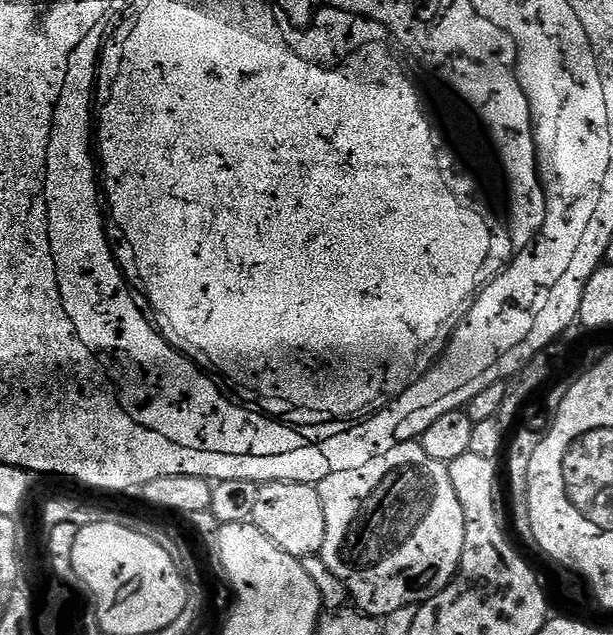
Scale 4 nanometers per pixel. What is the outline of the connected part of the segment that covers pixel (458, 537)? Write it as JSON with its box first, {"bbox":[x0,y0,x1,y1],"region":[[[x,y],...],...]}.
{"bbox":[317,441,465,619],"region":[[[403,441],[395,445],[393,451],[385,451],[385,455],[365,463],[365,467],[357,467],[353,471],[337,471],[329,475],[324,481],[319,482],[317,488],[321,495],[321,507],[325,507],[325,543],[321,556],[325,567],[329,567],[329,571],[333,571],[333,575],[337,575],[337,579],[345,583],[354,608],[369,614],[370,617],[386,619],[390,613],[399,613],[407,608],[410,610],[429,600],[455,578],[465,547],[465,511],[461,511],[461,499],[457,499],[457,491],[453,491],[453,479],[449,479],[447,465],[425,455],[422,444],[415,441]]]}

